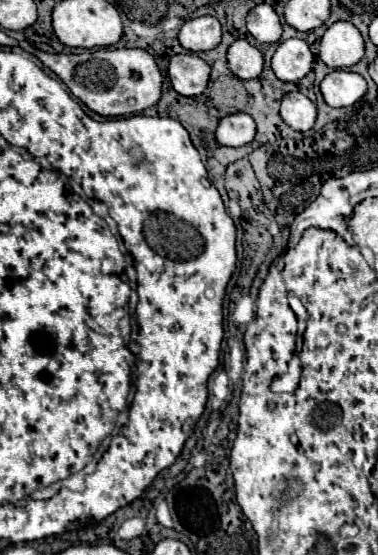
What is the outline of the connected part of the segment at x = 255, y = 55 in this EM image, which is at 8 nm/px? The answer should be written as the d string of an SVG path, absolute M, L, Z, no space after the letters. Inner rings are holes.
M236 40L228 48L228 66L232 74L236 74L240 80L252 80L262 74L264 56L256 46L248 44L246 40Z

